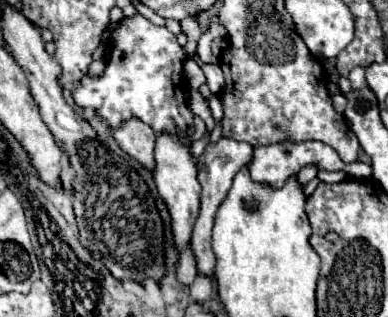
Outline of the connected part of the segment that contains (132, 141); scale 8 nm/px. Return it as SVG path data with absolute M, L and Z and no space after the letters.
M131 118L123 122L123 126L113 130L113 138L123 148L123 152L137 158L149 170L155 168L153 136L155 132L151 130L151 126L147 126L145 122L139 122L137 118Z

